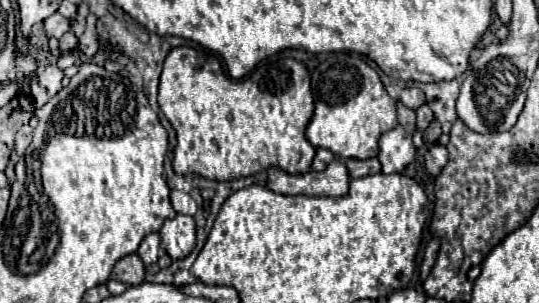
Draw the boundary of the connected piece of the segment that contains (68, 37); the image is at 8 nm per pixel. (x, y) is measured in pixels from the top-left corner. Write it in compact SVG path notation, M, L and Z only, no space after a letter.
M73 31L65 33L65 35L59 39L59 51L61 51L61 53L69 53L69 51L73 51L75 47L77 47L77 37L73 35Z

